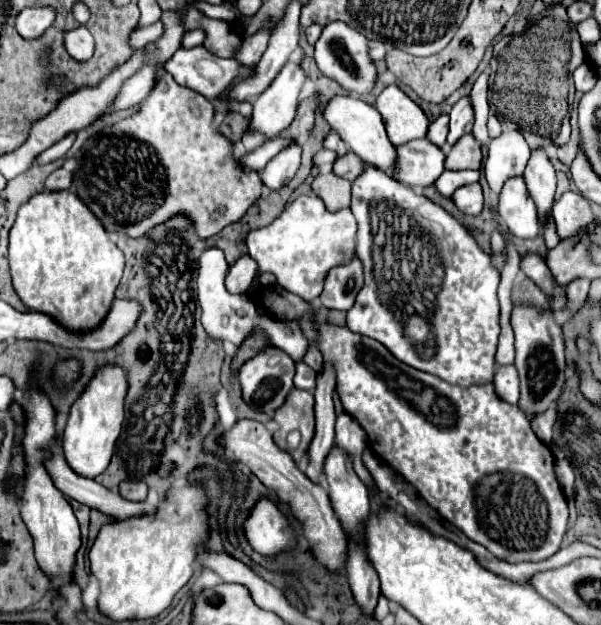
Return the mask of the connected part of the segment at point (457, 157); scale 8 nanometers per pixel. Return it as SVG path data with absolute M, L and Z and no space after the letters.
M466 133L450 149L446 157L446 169L480 169L482 149L472 133Z

